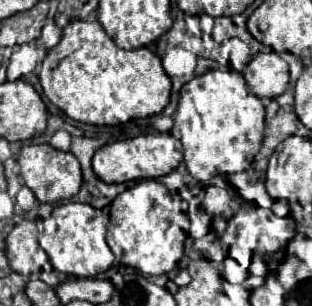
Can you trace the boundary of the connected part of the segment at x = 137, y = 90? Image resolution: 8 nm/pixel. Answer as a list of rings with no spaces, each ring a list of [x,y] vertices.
[[[71,21],[63,29],[63,39],[57,43],[57,47],[49,49],[47,57],[43,59],[39,81],[45,97],[53,105],[57,105],[67,117],[91,125],[119,125],[131,119],[157,115],[167,107],[171,97],[171,79],[161,67],[161,59],[147,47],[131,51],[119,49],[113,39],[103,31],[99,21]]]

